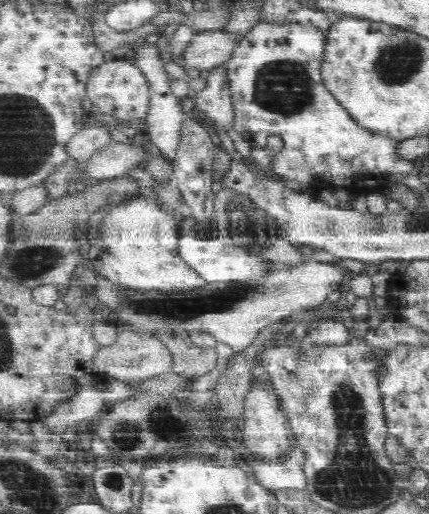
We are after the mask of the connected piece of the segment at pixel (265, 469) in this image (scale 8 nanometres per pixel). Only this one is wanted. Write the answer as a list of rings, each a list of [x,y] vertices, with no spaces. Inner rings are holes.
[[[295,445],[294,450],[290,454],[291,460],[283,464],[265,463],[261,460],[251,468],[254,474],[257,474],[259,482],[265,488],[269,488],[270,492],[276,492],[279,489],[299,488],[303,490],[307,486],[307,478],[305,478],[305,452],[302,446]]]

